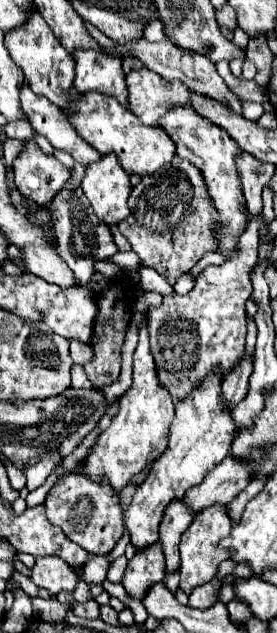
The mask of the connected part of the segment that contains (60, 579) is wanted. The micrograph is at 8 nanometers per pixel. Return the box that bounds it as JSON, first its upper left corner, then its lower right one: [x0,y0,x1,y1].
[31,556,79,594]

